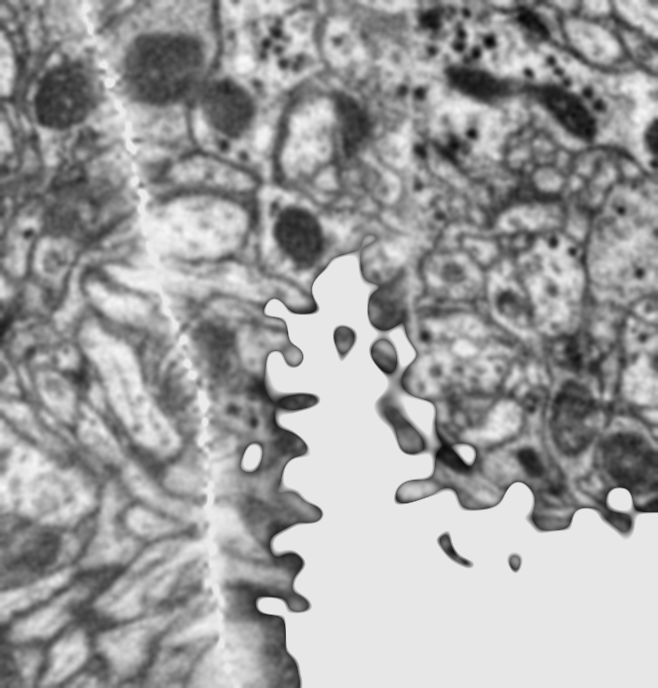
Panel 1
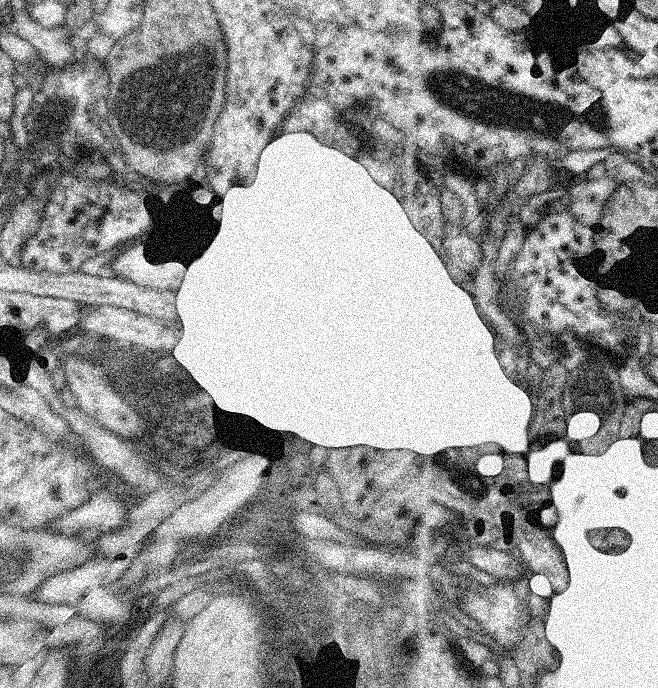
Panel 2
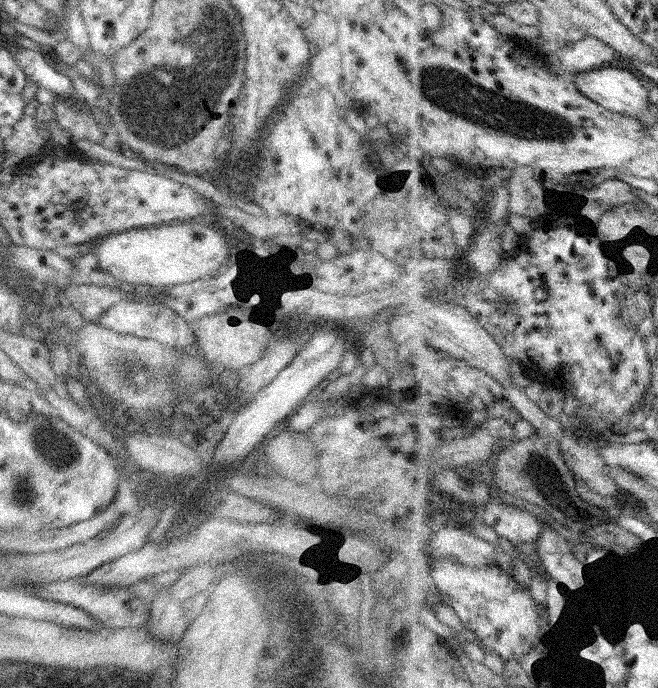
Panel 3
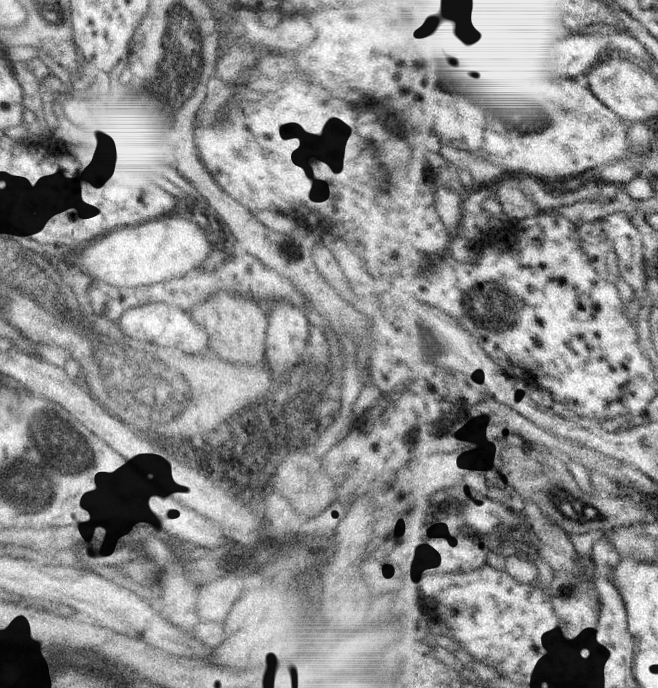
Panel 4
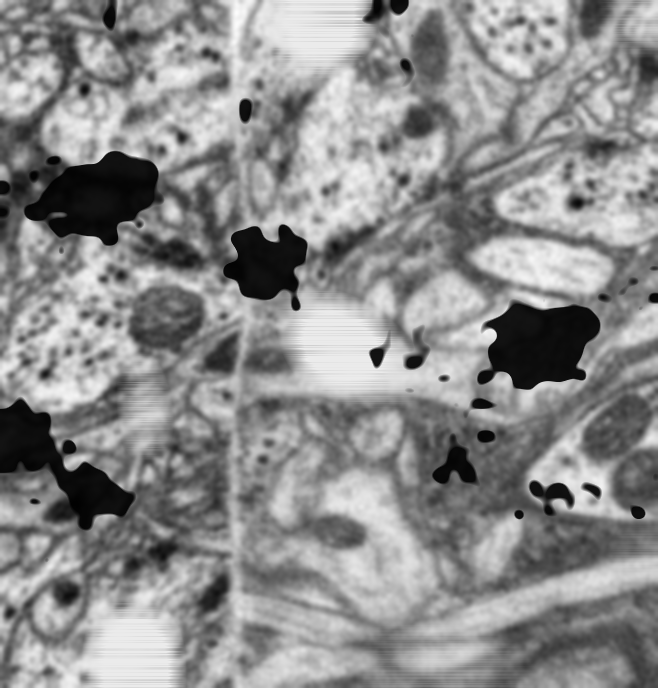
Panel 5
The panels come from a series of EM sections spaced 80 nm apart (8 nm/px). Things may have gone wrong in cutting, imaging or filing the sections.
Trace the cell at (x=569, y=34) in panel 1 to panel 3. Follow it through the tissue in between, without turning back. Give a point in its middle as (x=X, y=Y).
(x=620, y=92)

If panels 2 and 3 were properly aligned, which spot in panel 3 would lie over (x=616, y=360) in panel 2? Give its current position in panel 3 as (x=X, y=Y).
(x=616, y=397)

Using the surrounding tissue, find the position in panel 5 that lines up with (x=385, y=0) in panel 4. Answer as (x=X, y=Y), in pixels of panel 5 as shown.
(x=268, y=8)

